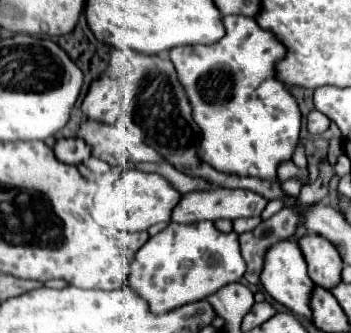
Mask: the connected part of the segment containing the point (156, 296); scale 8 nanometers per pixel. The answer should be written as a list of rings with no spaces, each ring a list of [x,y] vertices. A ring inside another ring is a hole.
[[[211,221],[195,223],[169,223],[163,231],[137,251],[129,287],[149,301],[153,313],[171,311],[185,303],[201,301],[227,283],[235,283],[245,273],[245,261],[237,247],[237,233],[221,233]]]

